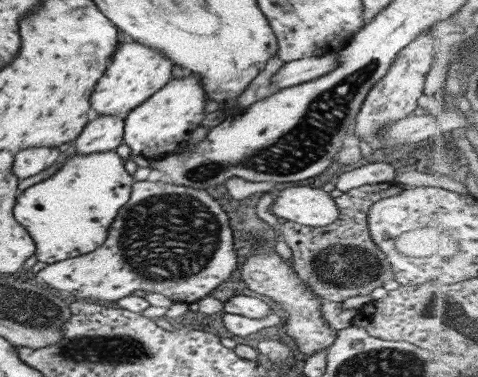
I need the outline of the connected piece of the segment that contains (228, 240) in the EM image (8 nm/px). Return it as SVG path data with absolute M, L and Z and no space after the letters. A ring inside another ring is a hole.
M147 180L134 182L128 203L118 211L118 217L108 229L106 241L92 253L76 259L66 259L54 265L46 265L38 276L50 290L71 300L92 299L92 301L117 302L134 291L161 293L173 302L189 304L202 299L214 291L220 283L228 281L236 269L236 252L233 248L232 230L226 213L205 190L191 189Z

